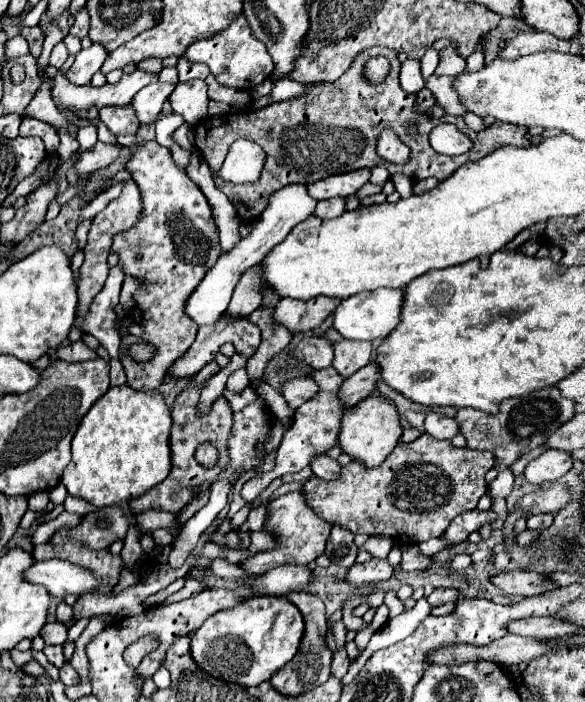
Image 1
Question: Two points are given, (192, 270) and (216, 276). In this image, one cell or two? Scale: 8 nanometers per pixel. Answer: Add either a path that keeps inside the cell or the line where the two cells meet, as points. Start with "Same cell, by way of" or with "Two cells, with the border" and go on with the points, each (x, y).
Two cells, with the border (199, 327), (185, 313), (186, 300), (194, 291), (194, 288), (200, 284), (206, 272), (216, 264), (221, 251)

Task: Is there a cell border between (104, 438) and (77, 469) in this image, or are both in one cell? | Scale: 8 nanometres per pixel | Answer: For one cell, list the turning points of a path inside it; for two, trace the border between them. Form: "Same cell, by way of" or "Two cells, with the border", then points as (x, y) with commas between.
Same cell, by way of (91, 453)

